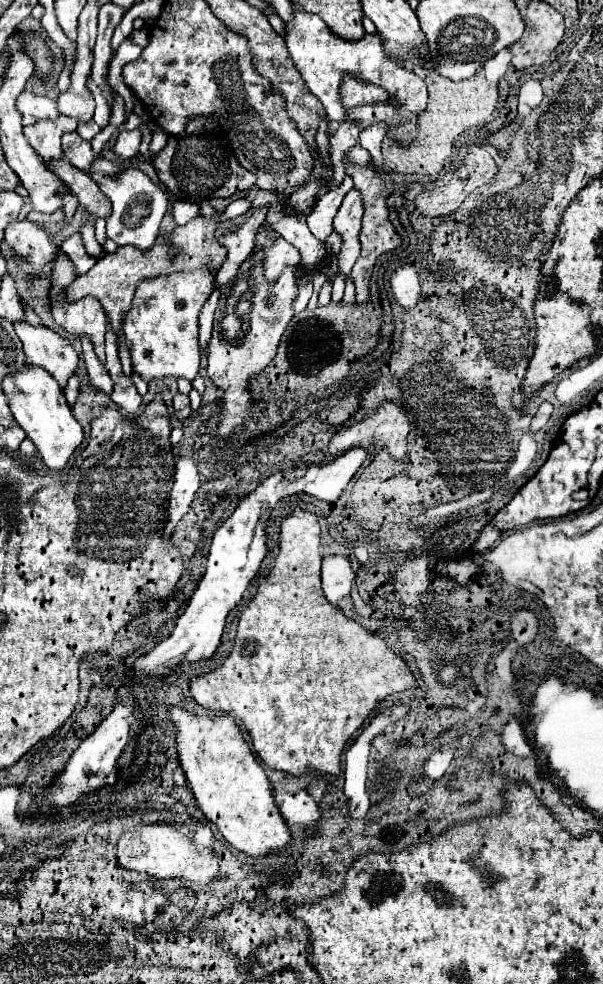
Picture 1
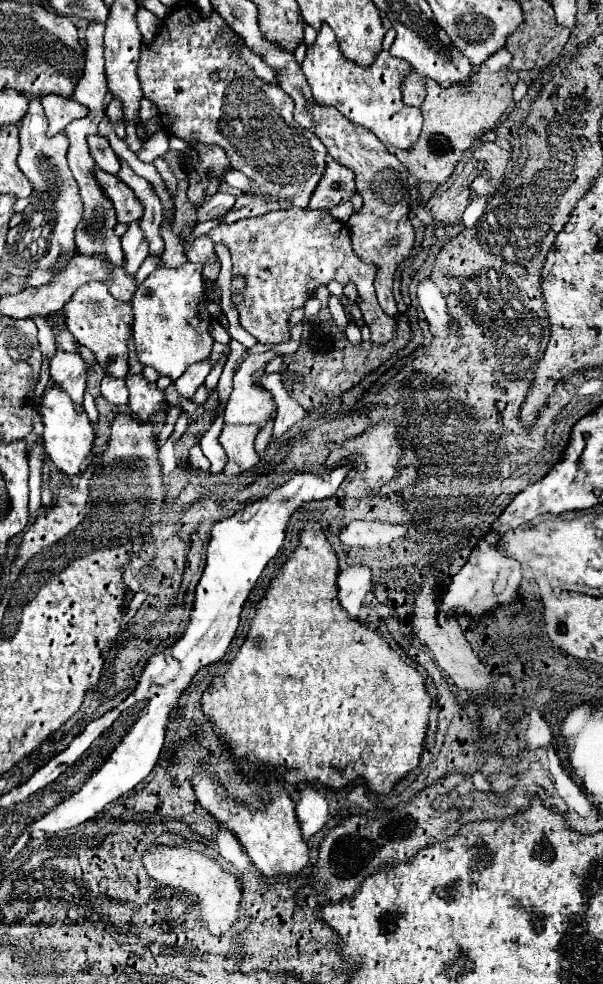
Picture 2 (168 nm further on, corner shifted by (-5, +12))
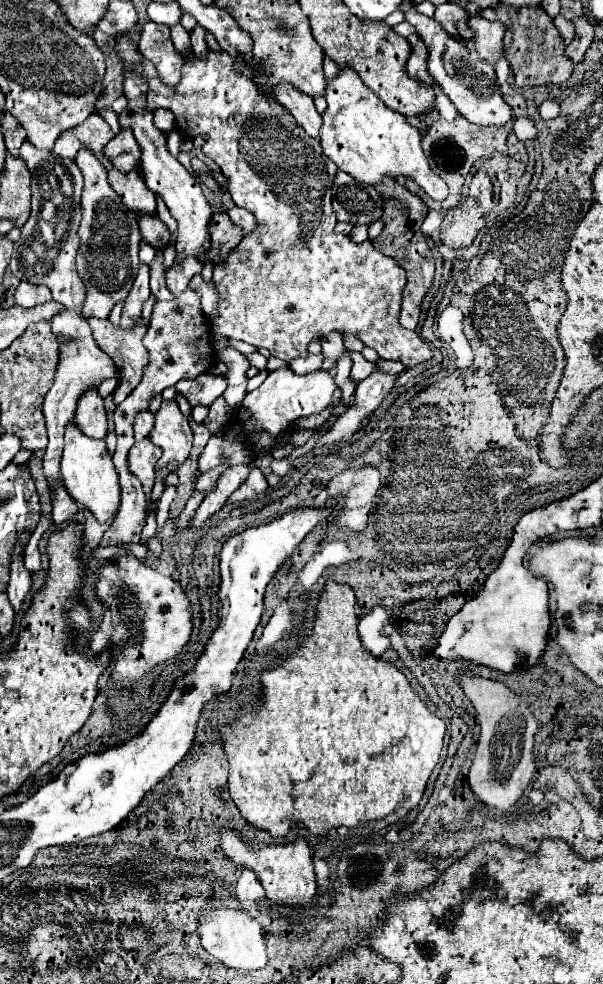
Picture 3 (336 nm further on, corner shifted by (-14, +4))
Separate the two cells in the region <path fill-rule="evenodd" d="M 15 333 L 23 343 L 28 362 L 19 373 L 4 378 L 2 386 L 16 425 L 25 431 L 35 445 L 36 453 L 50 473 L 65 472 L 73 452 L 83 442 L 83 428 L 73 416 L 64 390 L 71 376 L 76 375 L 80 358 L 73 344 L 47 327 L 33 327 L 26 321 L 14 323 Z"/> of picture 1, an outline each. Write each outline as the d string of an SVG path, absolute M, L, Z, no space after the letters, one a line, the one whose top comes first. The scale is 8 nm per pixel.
M26 321L16 322L14 327L23 343L27 362L33 367L44 368L64 391L80 365L74 345L51 328L33 327Z
M29 363L19 373L5 377L2 386L16 425L20 426L25 431L26 438L33 442L36 453L46 464L48 471L65 472L73 452L83 442L84 431L72 414L64 391L44 368L33 367Z

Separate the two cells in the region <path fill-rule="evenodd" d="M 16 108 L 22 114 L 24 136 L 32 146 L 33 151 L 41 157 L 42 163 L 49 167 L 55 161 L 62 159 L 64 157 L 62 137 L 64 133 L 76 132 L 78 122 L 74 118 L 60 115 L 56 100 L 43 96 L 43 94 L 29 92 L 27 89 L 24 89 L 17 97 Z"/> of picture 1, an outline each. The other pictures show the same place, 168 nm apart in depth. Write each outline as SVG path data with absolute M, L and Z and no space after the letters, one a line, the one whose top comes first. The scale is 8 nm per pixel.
M27 89L17 97L16 108L22 114L23 126L30 126L41 120L56 120L60 116L56 100Z
M60 115L56 120L41 120L26 126L24 136L33 151L41 157L42 163L51 166L64 157L62 137L64 133L76 132L78 122L74 118Z

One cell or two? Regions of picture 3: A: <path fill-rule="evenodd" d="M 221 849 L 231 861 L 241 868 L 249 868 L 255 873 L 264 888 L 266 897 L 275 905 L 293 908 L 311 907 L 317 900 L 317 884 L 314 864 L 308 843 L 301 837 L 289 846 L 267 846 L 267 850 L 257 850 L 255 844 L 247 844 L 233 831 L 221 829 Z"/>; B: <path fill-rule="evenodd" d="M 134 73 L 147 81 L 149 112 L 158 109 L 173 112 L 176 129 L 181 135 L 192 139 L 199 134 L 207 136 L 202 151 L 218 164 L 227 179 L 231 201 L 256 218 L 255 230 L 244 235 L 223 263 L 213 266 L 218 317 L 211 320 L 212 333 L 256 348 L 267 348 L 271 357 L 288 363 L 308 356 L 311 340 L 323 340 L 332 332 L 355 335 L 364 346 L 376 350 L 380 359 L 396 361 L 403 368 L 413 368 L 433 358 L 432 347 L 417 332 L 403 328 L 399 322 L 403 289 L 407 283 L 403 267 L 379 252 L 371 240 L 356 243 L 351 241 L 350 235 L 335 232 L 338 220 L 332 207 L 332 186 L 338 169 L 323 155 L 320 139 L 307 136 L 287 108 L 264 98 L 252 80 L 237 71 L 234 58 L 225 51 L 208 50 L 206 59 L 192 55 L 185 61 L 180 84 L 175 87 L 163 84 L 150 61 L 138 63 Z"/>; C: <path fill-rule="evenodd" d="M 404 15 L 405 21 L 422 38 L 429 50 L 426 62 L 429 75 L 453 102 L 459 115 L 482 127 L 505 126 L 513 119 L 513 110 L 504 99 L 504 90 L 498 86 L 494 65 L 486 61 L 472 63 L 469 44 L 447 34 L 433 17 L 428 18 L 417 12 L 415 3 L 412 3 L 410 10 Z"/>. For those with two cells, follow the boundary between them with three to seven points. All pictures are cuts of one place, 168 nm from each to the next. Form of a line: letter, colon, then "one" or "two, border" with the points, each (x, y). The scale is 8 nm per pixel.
A: one
B: one
C: one

